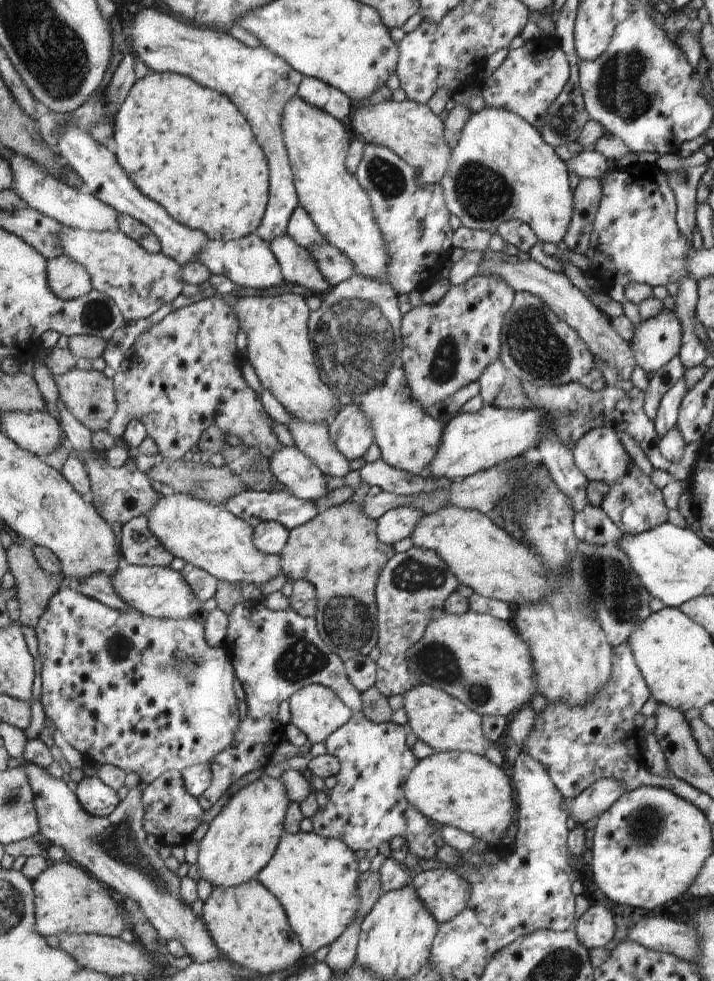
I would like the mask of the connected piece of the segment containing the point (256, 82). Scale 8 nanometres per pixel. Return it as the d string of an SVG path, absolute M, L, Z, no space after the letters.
M156 5L141 10L128 20L132 22L128 26L135 53L149 66L151 72L188 76L228 96L248 119L258 145L269 158L269 204L259 231L255 234L268 242L285 236L289 220L301 200L297 196L296 178L289 160L289 150L286 149L283 121L285 108L297 95L306 76L263 45L250 48L250 44L243 44L238 36L220 29L186 24Z

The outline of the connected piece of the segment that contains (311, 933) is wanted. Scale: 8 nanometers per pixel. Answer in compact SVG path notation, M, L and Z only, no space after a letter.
M314 832L284 833L272 859L258 872L256 879L284 906L308 957L323 946L332 945L357 919L361 907L357 889L360 874L353 853L339 839L320 837Z

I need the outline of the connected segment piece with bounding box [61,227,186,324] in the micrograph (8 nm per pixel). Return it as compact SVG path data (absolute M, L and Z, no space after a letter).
M65 227L61 238L65 255L86 266L93 277L94 288L116 300L130 324L150 318L185 291L184 267L178 260L163 253L148 252L144 245L122 231L99 232Z

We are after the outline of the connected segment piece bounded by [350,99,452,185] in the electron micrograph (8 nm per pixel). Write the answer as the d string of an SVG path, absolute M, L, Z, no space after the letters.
M392 99L378 104L364 104L354 110L354 119L350 124L356 134L364 137L365 143L384 146L412 165L423 182L440 185L445 177L452 149L445 140L445 124L428 105L407 100L394 102Z

